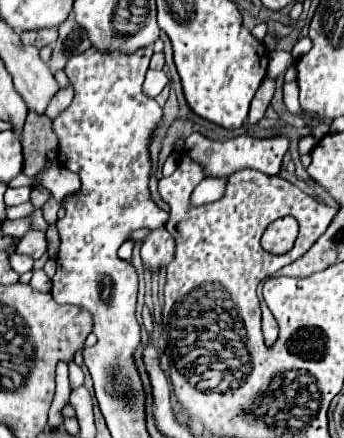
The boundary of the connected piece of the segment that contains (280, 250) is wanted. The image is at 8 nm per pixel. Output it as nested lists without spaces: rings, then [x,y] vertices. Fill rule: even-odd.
[[[286,216],[277,219],[265,229],[261,237],[261,246],[271,254],[285,254],[291,250],[297,238],[297,222],[295,218]]]

